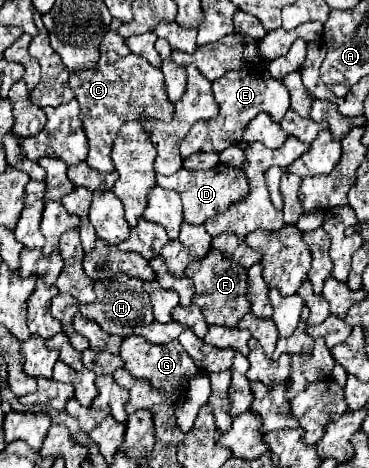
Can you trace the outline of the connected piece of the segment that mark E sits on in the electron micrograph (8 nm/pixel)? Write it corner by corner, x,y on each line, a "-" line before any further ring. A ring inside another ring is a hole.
252,65
252,67
242,67
236,71
224,73
220,79
212,83
214,97
220,105
220,113
214,119
208,121
198,121
186,139
180,145
180,155
188,157
198,151
224,151
230,145
238,145
244,135
244,127
254,119
258,113
268,113
276,123
282,121
286,111
290,109
290,95
288,89
284,87
282,81
274,79
264,65

